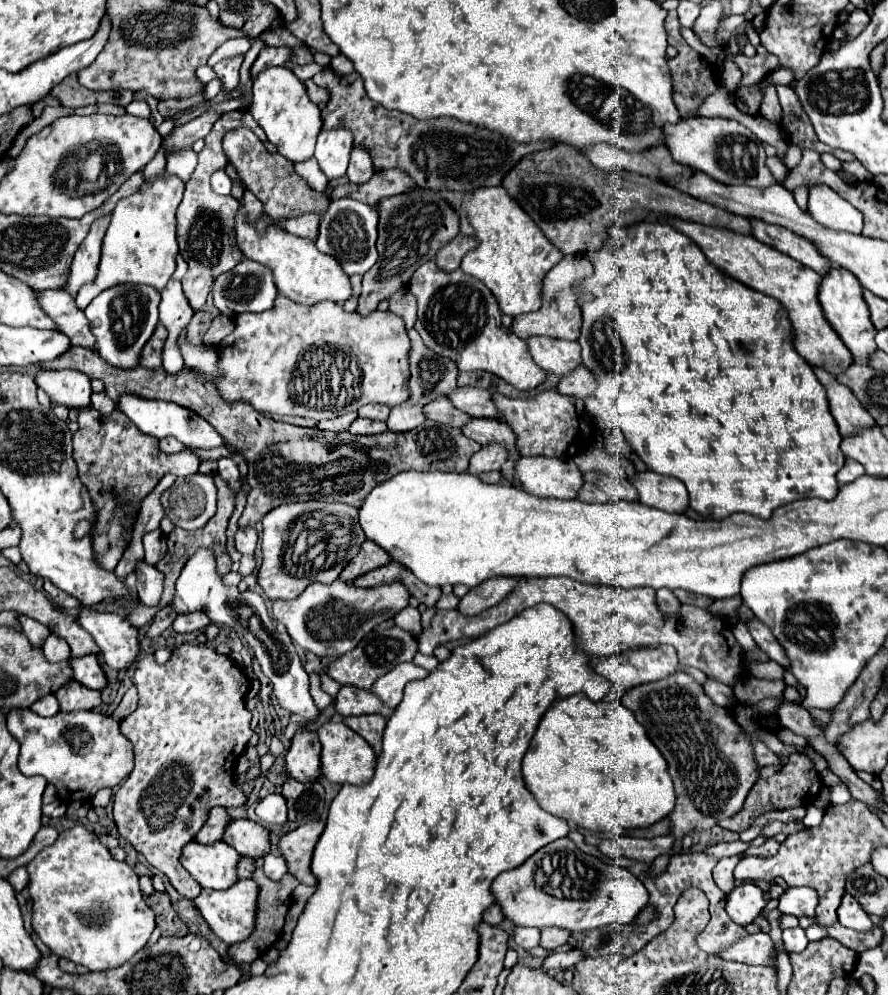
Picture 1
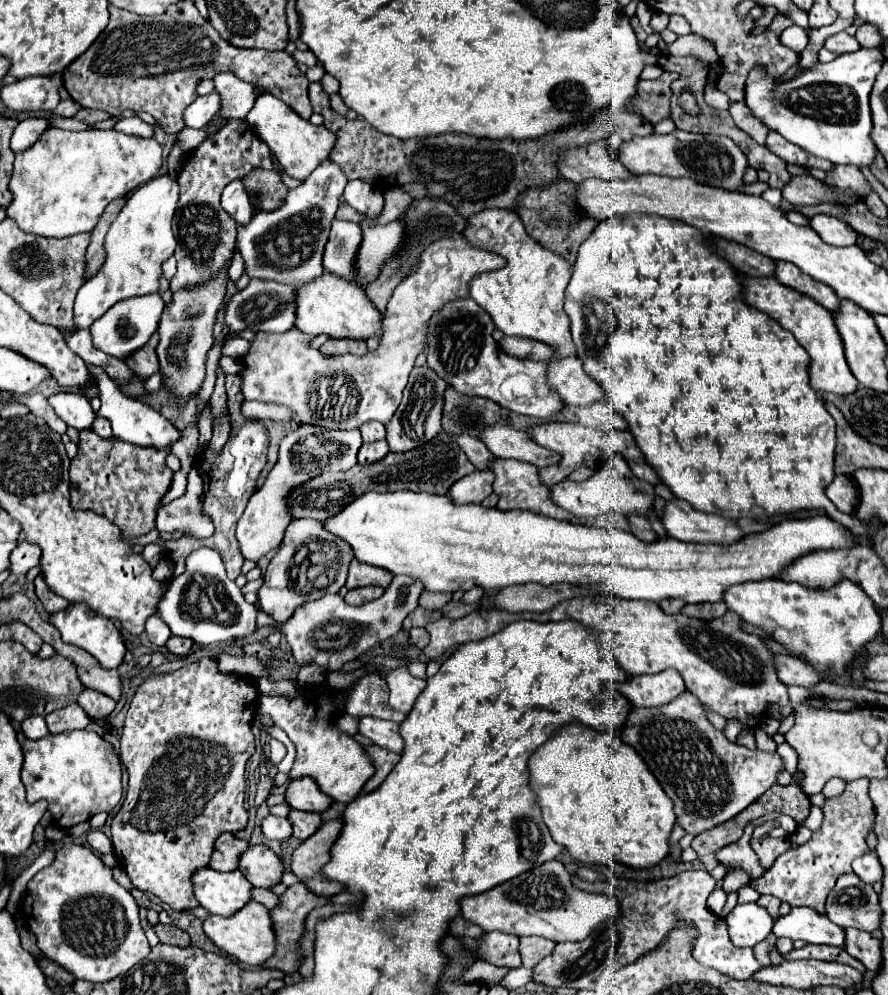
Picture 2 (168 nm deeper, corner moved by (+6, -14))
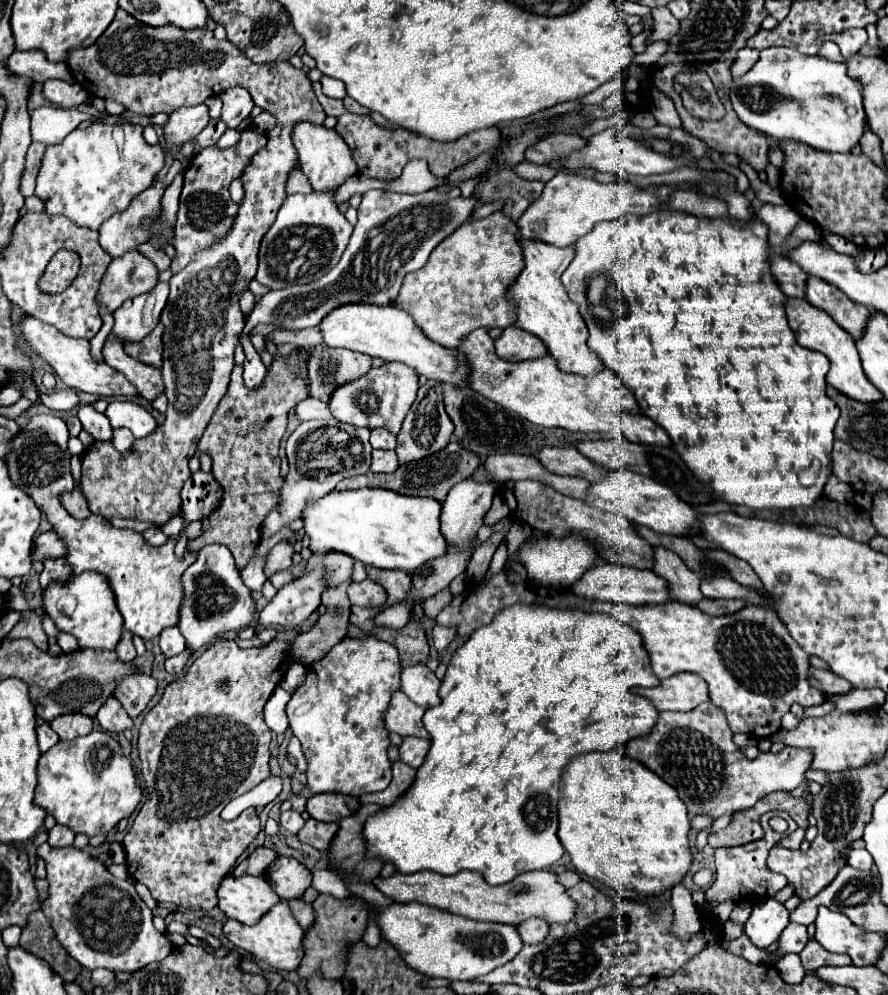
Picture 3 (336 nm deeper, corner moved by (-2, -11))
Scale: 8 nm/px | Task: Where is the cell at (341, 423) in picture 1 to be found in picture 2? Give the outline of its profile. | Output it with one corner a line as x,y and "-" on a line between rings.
302,424
294,432
286,434
286,438
280,442
280,458
276,466
270,470
266,482
262,488
258,488
252,496
250,502
238,520
236,528
236,538
240,544
240,552
246,560
258,560
264,556
268,550
274,550
292,520
286,508
286,496
290,494
292,488
300,486
302,482
310,480
312,476
322,474
324,470
348,470
356,464
356,452
362,446
362,438
358,430
324,430
318,426

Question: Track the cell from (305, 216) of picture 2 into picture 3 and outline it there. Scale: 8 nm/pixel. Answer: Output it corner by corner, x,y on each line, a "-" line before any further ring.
334,191
310,195
290,195
278,211
276,223
264,235
260,245
260,265
256,281
270,289
286,289
288,285
304,285
324,277
342,257
352,225
338,211

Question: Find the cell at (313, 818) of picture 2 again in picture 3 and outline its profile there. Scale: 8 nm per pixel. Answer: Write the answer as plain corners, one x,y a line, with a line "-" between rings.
308,819
306,825
298,833
298,839
302,843
312,845
318,851
326,853
330,849
330,845
332,845
332,839
334,839
336,831
338,831
338,825
336,823
320,823
320,821

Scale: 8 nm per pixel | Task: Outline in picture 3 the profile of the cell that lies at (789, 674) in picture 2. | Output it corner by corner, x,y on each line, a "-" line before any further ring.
810,669
810,681
812,681
812,685
816,689
820,689
828,697
846,695
846,693
850,693
854,689
852,683
844,681
842,677
834,675
832,671
822,671
822,669

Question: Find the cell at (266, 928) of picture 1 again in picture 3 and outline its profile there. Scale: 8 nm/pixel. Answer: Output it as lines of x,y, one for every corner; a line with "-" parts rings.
318,895
312,907
316,909
316,923
306,931
304,937
306,955
298,967
298,975
308,979
314,971
322,971
322,975
328,979
340,979
344,977
344,967
346,967
344,949
350,943
360,941
362,935
366,933
366,925
368,925
366,909
364,905
360,905
360,901
352,905
352,901
336,901
330,895

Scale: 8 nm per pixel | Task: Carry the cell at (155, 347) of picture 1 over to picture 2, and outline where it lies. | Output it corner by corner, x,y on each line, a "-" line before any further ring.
158,334
152,336
152,340
148,340
148,344
144,344
144,348
140,348
138,352
134,352
126,364
128,368
138,374
140,378
150,378
154,372
160,370
158,366
158,358
156,358
156,344
158,344

